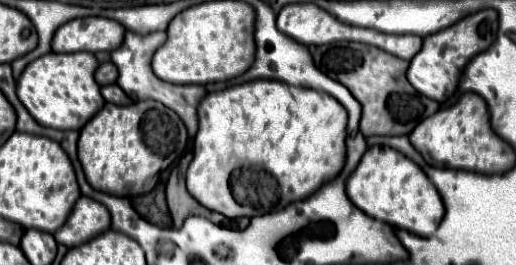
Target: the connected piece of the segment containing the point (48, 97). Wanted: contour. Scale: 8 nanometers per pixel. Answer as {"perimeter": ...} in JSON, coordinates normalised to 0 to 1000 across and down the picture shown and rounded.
{"perimeter":[[[91,200],[48,253],[33,313],[33,358],[72,464],[118,494],[153,494],[203,396],[184,306],[188,253],[192,230],[180,200]]]}

